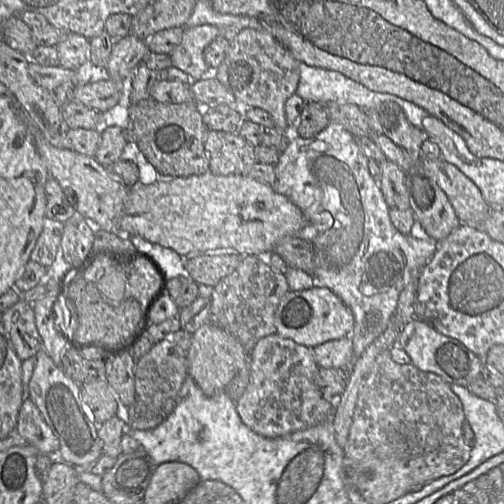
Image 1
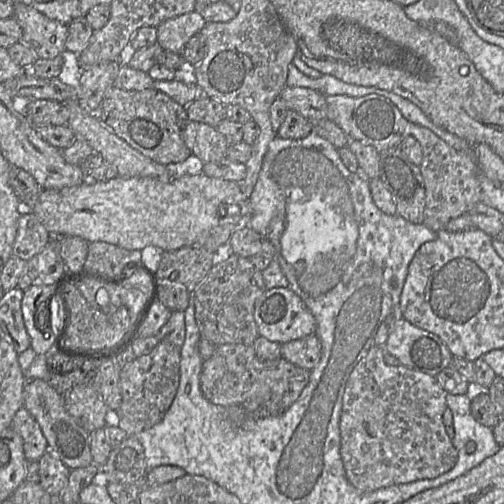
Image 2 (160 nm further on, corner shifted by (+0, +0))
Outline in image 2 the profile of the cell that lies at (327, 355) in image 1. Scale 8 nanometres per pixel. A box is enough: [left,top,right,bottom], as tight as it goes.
[281,334,322,370]

